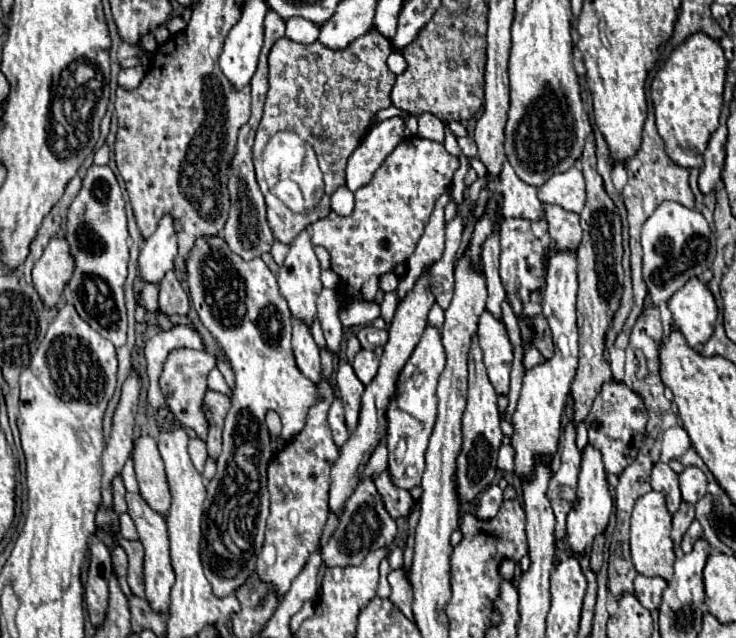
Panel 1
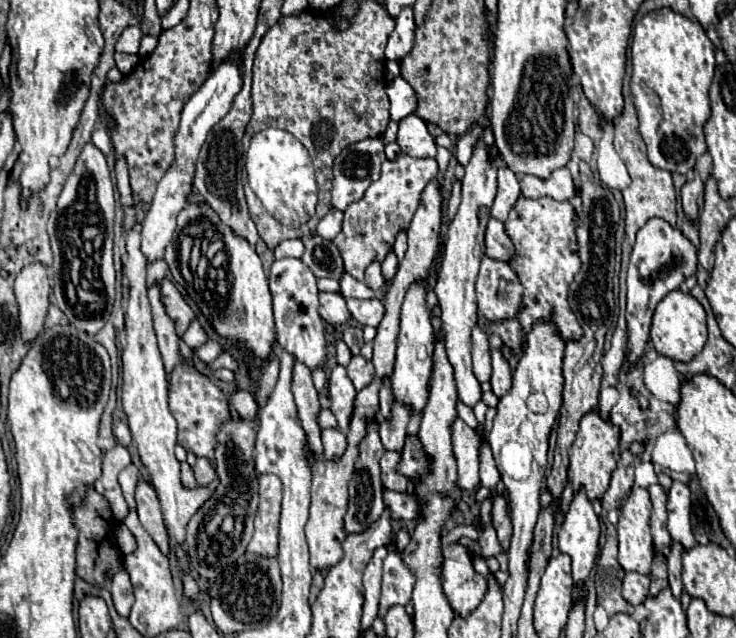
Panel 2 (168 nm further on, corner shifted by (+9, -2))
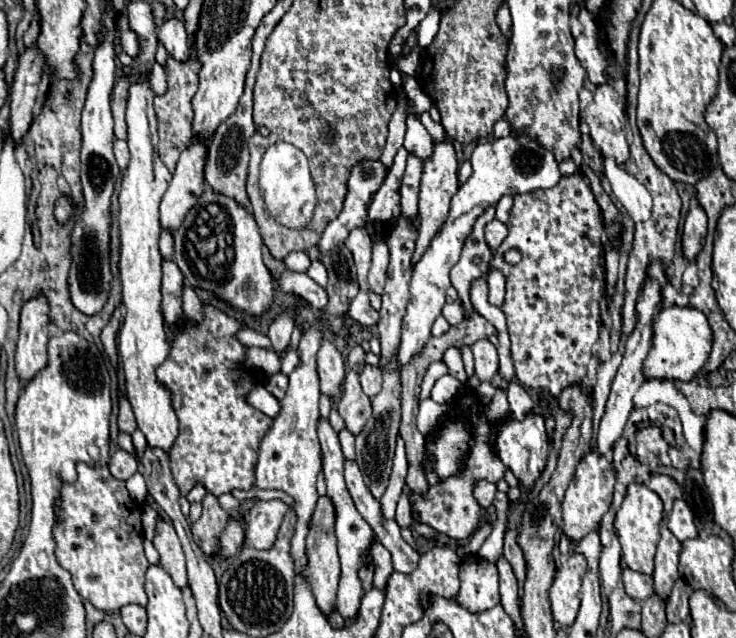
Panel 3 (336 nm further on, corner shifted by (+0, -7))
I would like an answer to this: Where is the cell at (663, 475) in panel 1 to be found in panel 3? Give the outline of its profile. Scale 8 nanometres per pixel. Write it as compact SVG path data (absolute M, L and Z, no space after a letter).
M661 522L661 540L657 544L657 552L655 552L655 572L653 572L653 588L655 594L663 600L669 598L669 592L675 584L675 580L679 578L677 572L677 556L681 550L681 542L669 532L667 522Z

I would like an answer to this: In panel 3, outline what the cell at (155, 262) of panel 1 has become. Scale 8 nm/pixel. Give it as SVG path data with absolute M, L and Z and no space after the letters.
M187 146L187 150L181 154L177 162L171 186L165 192L161 202L163 228L169 228L171 232L175 232L181 226L185 212L189 212L189 208L197 202L197 196L201 196L205 188L203 166L205 166L205 160L201 160L201 148Z

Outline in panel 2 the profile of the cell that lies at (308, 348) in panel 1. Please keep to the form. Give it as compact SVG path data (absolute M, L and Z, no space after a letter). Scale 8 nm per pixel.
M294 359L294 365L292 365L292 393L298 405L298 417L302 421L302 427L308 431L310 447L316 453L316 457L320 457L324 449L320 441L320 427L316 423L316 411L320 411L318 391L312 385L310 369L298 359Z

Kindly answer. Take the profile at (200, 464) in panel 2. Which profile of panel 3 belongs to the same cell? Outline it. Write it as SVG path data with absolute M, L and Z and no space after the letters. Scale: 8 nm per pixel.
M205 494L203 498L203 514L201 518L191 526L193 530L193 538L197 540L197 544L201 546L205 556L215 556L217 548L219 548L219 534L223 532L223 528L229 522L229 512L225 512L215 496Z

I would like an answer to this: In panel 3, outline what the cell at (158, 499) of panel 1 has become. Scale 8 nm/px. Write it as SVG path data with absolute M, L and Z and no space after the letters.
M159 520L153 544L161 556L161 566L165 572L173 578L177 588L187 586L187 572L185 572L185 556L181 542L177 540L177 532L173 532L173 526L167 524L165 520Z

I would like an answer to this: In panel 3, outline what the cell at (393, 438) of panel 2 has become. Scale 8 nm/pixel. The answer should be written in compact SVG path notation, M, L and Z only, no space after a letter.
M433 362L433 364L427 368L427 374L425 374L425 378L423 378L421 398L429 398L429 390L431 390L431 386L435 384L435 380L441 378L441 376L445 376L447 372L449 372L449 368L447 368L445 362Z

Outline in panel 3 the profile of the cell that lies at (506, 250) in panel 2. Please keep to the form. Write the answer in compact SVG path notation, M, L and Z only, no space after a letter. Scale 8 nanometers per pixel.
M491 220L487 226L485 226L485 240L489 244L491 250L495 250L507 236L507 226L499 220Z

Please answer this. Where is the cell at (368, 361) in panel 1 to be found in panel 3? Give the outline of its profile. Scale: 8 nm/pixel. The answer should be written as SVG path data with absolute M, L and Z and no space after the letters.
M365 366L361 372L361 386L367 396L377 396L381 392L381 370L377 366Z

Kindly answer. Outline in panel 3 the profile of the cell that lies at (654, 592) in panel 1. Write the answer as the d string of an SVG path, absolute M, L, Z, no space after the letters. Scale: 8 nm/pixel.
M623 564L623 586L625 586L625 592L637 602L643 602L653 594L653 578L647 574L633 572L625 564Z

